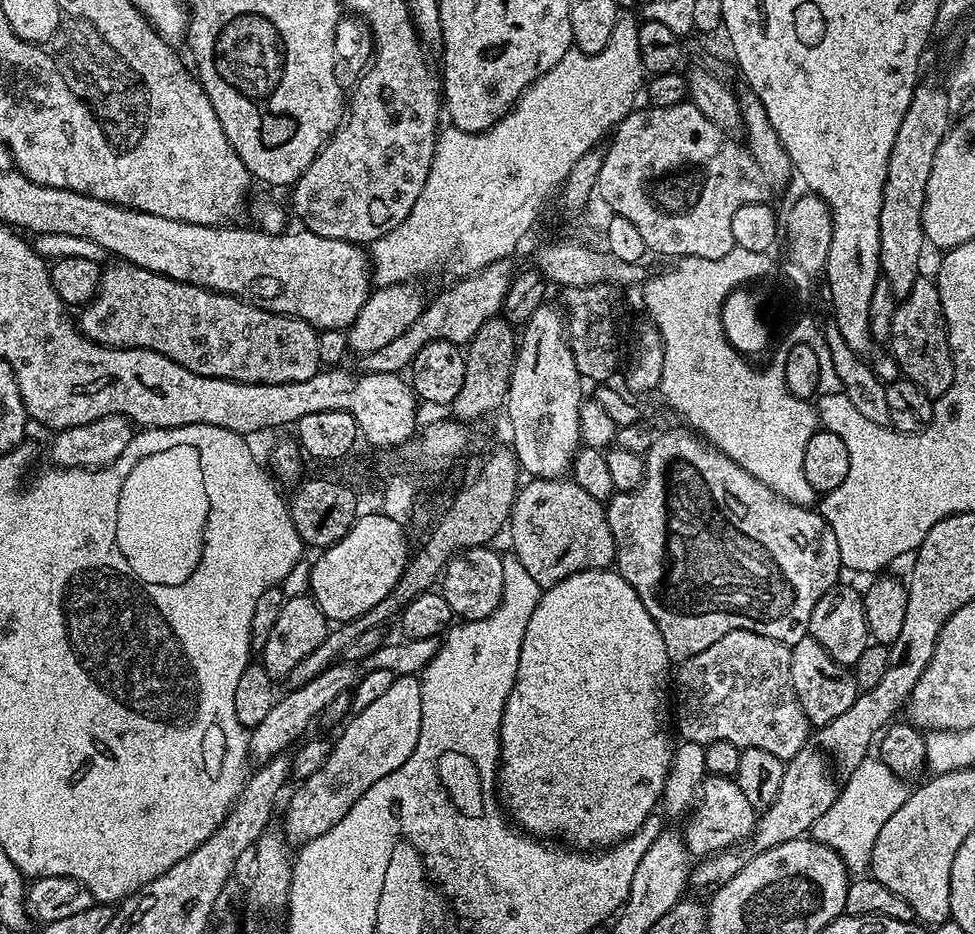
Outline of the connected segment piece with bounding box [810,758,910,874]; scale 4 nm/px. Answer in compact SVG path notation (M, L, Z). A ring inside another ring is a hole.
M878 758L863 760L858 770L854 770L854 774L850 774L844 783L844 789L838 794L834 806L830 806L830 810L818 818L810 833L811 839L833 848L844 859L849 873L863 873L860 871L863 868L865 871L871 865L874 838L878 838L878 830L882 830L890 814L894 814L894 810L906 802L910 788L904 784L907 783Z

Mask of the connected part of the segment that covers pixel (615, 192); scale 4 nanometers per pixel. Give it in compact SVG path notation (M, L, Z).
M751 90L740 92L739 96L740 110L744 117L744 127L746 129L746 137L748 136L748 148L739 148L737 141L718 128L713 122L710 122L701 110L689 102L675 104L674 106L666 106L665 108L654 108L651 106L641 107L639 110L633 110L631 114L620 121L611 133L610 139L607 141L608 148L603 149L604 161L602 162L602 170L598 174L598 182L596 183L596 192L598 196L608 203L608 212L626 218L629 222L634 222L634 227L642 233L642 238L646 241L649 253L657 252L660 256L672 256L671 258L683 258L685 256L693 256L694 258L722 258L722 254L726 254L730 247L730 218L734 218L741 206L746 206L750 202L758 202L763 204L771 201L775 192L780 192L787 186L791 180L794 180L794 169L790 158L786 154L786 150L782 146L782 142L778 138L778 134L774 130L774 126L770 126L770 118L766 118L766 110L762 106L762 102Z

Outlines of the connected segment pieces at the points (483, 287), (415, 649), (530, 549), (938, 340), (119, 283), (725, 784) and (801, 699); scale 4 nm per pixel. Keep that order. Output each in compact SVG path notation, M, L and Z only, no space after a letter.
M511 257L498 259L480 272L455 281L454 286L440 293L433 301L431 299L425 305L422 314L406 331L398 334L398 338L393 338L388 345L381 346L379 350L361 355L359 367L365 372L400 374L411 365L418 350L432 341L450 341L452 344L467 345L486 321L501 313L506 290L512 285L512 279L516 275L513 262Z
M422 636L401 639L401 644L386 642L374 654L366 654L357 664L347 662L333 662L325 672L318 674L310 682L306 682L300 688L294 688L284 693L277 699L276 705L258 722L258 726L251 729L248 738L248 750L251 759L257 765L265 764L275 756L283 756L289 751L288 747L303 734L308 728L308 723L319 717L323 708L339 693L355 688L359 680L364 680L371 672L386 670L393 677L419 675L426 665L436 657L440 650L441 639L437 636Z
M568 478L529 479L516 493L508 523L512 554L540 588L552 588L566 577L586 569L609 569L616 558L607 509Z
M935 279L916 280L910 294L897 303L890 343L890 355L903 379L922 386L922 390L926 390L926 394L933 398L950 390L954 382L954 362L948 341L948 324L944 321L942 298L938 294Z
M127 262L112 263L100 273L96 297L79 309L78 327L83 335L94 342L106 344L110 348L154 350L186 366L186 370L194 370L194 374L247 384L306 382L306 378L314 378L314 374L321 371L318 332L306 321L267 312L258 306L247 304L245 300L171 280L145 268L136 268Z
M708 776L700 785L694 807L683 821L685 822L684 828L682 827L684 847L693 857L703 858L739 845L751 837L752 829L756 827L757 815L757 809L750 806L749 800L742 794L733 777Z
M806 635L796 644L791 645L790 682L794 682L794 690L798 694L798 702L806 714L809 725L824 728L838 714L843 714L854 706L858 695L856 679L847 667L838 665L812 636Z

